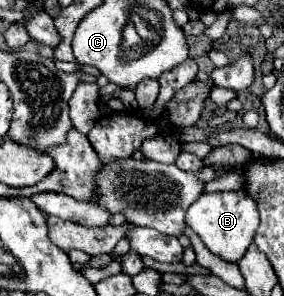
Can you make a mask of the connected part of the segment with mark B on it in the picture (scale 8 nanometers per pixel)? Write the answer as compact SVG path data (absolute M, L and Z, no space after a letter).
M243 189L231 193L203 193L187 209L187 225L203 239L205 247L229 263L237 263L249 245L253 243L255 231L259 227L259 207L257 201Z

